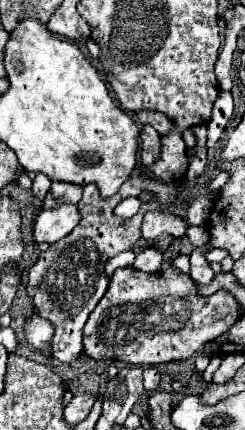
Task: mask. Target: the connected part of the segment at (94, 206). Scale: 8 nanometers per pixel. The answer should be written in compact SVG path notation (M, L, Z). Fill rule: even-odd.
M198 125L192 129L198 137L196 153L198 157L192 161L188 177L176 181L176 183L160 183L156 179L142 179L140 175L132 175L132 179L126 179L124 185L112 199L100 199L100 191L94 183L84 185L84 195L80 199L80 215L82 221L78 223L76 231L68 235L68 239L60 239L60 243L52 243L48 251L42 251L38 255L38 261L28 269L28 285L26 291L32 299L32 307L44 315L44 319L52 319L52 325L56 327L56 335L52 337L52 355L62 363L72 363L82 355L82 327L92 313L92 309L98 305L98 301L104 297L108 289L108 275L104 271L106 261L120 251L128 251L134 247L134 243L142 237L142 219L144 213L160 207L160 203L168 203L176 197L180 183L192 181L194 175L200 175L206 165L206 127ZM142 193L152 193L154 199L150 203L142 203L140 211L132 219L122 219L114 215L114 207L126 199L126 197L140 197Z

